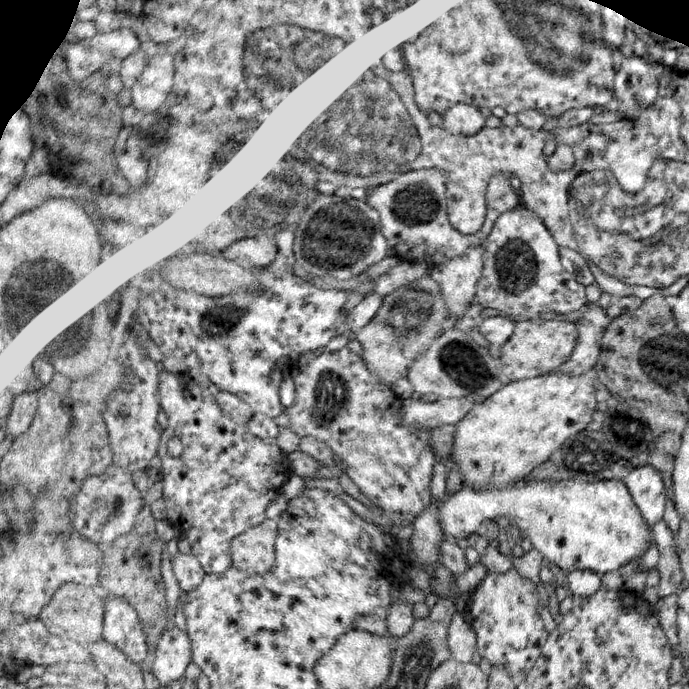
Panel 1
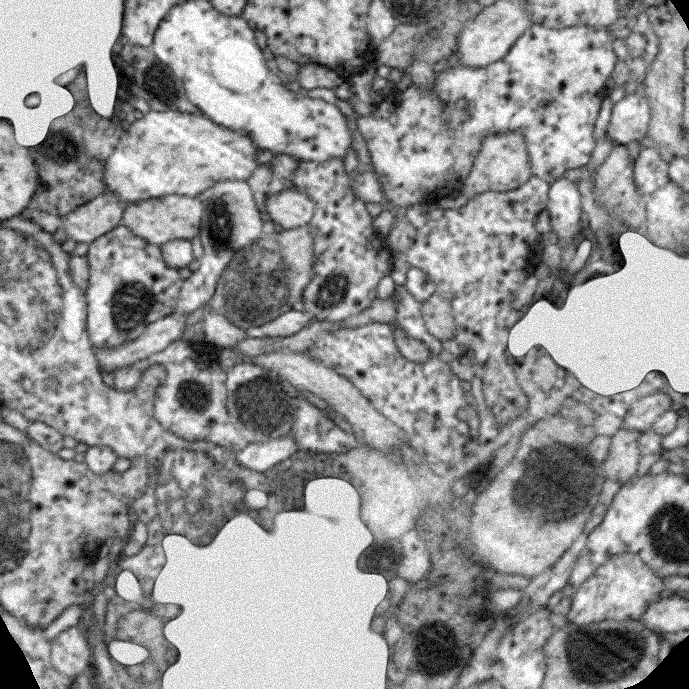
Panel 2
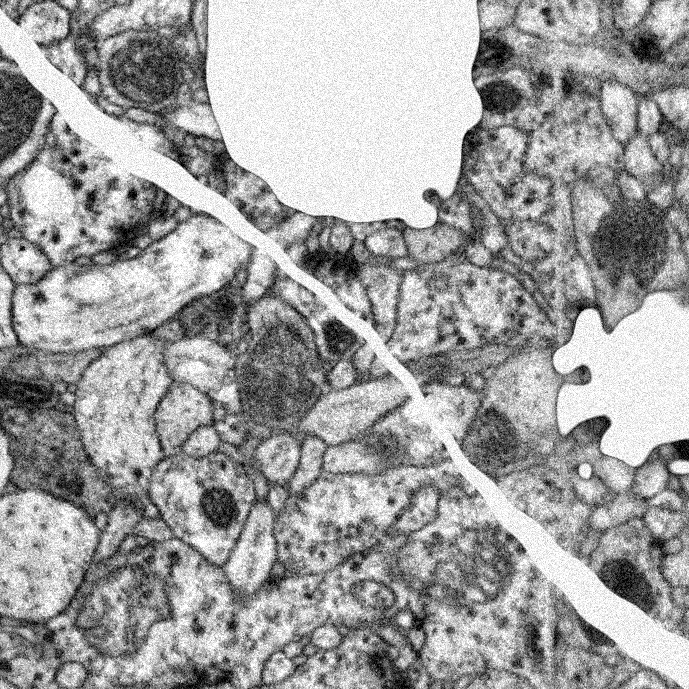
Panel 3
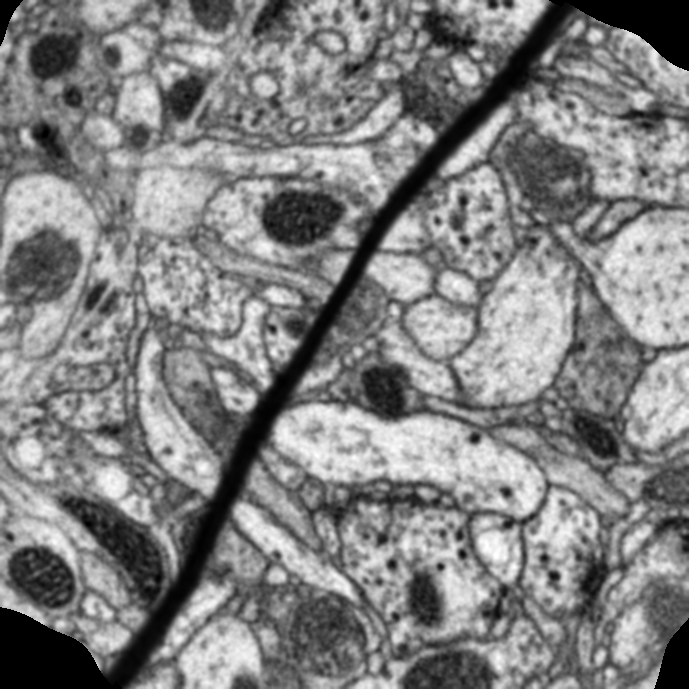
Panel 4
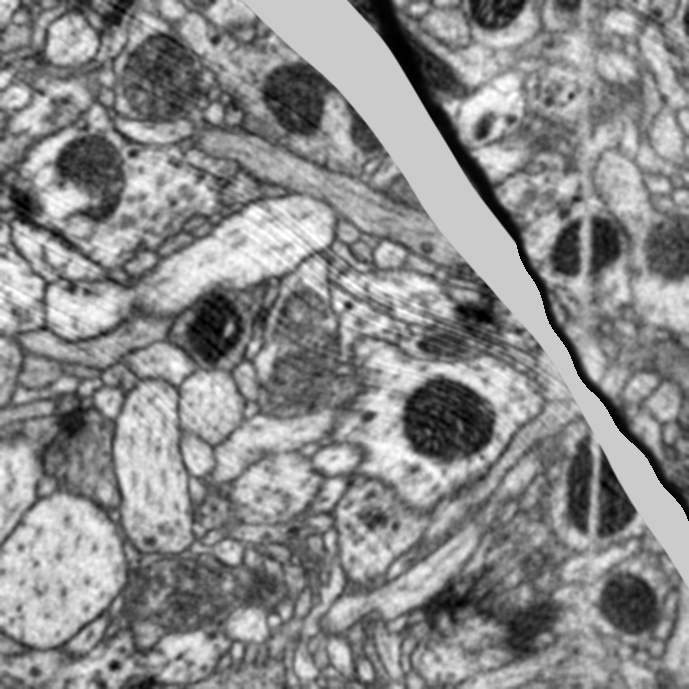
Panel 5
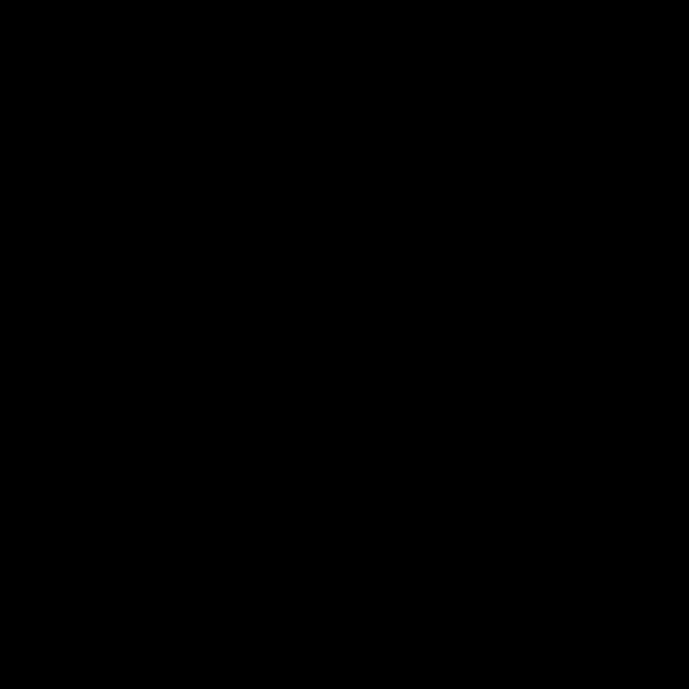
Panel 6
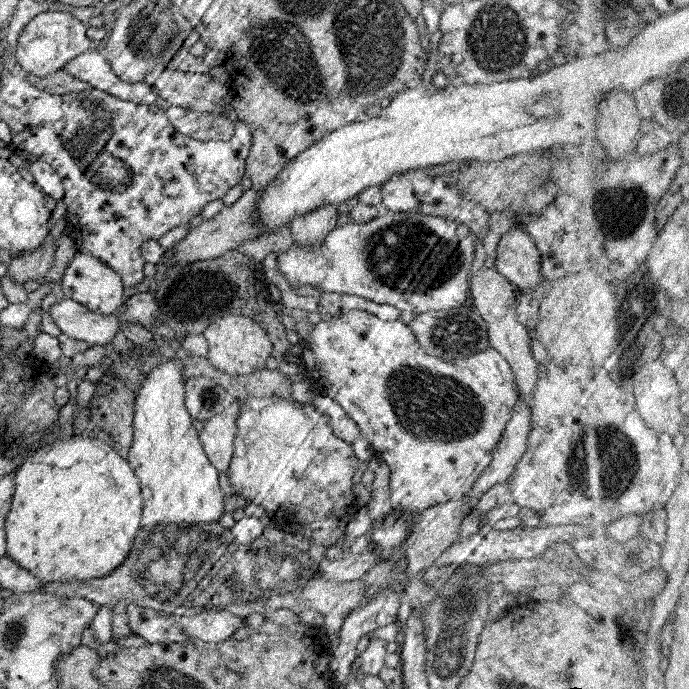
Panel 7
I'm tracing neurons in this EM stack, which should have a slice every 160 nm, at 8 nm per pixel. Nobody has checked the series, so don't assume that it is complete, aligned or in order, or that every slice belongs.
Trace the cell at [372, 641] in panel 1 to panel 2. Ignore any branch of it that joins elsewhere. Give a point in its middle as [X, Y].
[489, 35]

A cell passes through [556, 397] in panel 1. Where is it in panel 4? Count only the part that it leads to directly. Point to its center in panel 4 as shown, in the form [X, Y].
[526, 329]

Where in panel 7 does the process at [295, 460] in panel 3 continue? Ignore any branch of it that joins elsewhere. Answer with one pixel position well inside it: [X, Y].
[284, 456]

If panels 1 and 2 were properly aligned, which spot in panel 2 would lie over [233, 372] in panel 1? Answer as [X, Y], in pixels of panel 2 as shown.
[412, 344]

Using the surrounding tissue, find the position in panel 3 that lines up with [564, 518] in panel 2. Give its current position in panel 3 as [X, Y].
[660, 258]

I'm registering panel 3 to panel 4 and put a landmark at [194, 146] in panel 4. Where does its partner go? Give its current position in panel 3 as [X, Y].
[544, 445]

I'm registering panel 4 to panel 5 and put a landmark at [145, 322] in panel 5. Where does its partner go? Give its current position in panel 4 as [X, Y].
[458, 433]

